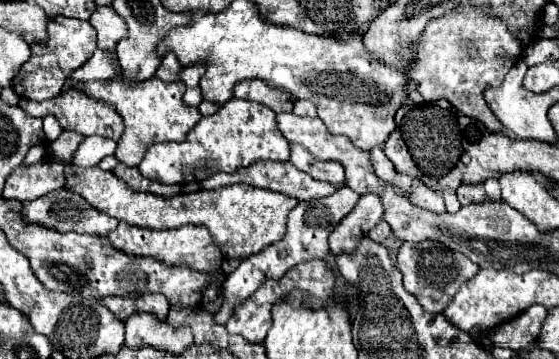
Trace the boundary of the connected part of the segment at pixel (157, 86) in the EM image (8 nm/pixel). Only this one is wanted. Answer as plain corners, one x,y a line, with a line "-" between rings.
154,76
139,82
137,87
127,87
117,78
113,78
107,79
107,81
91,81
91,83
83,83
83,85
75,85
75,87
85,89
85,93
95,99
103,99
103,101
111,103
121,113
121,117
125,121
125,131
123,131
121,139
117,141
115,157
129,167
139,165
141,159
145,157
145,151
153,143
185,141
187,133
201,119
201,113
197,107
189,107
183,103
185,84
181,81
165,83

